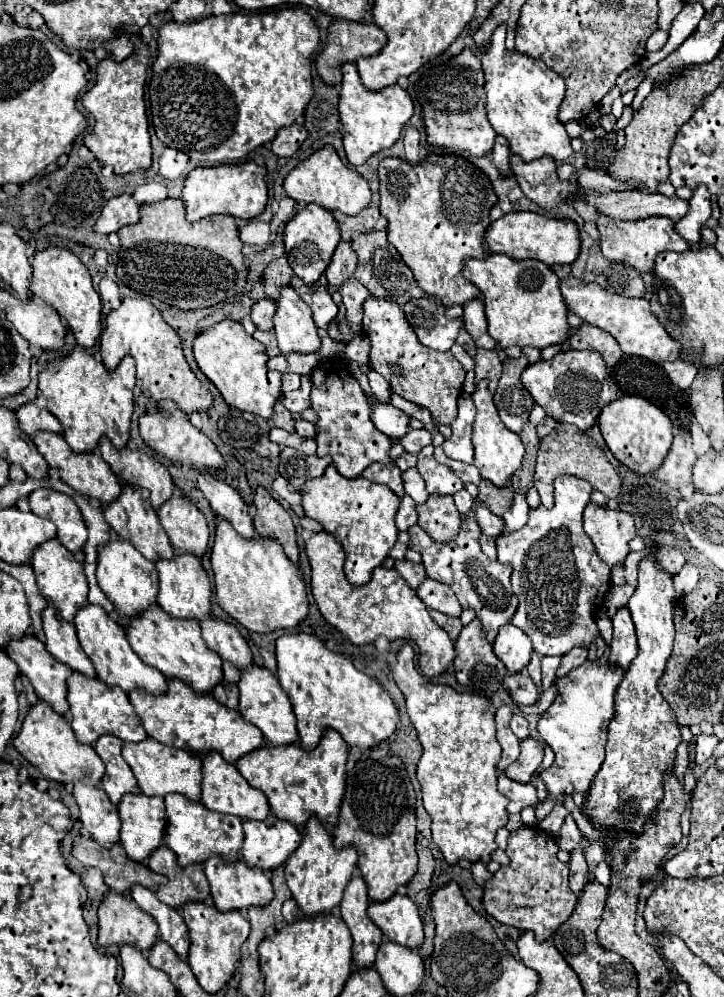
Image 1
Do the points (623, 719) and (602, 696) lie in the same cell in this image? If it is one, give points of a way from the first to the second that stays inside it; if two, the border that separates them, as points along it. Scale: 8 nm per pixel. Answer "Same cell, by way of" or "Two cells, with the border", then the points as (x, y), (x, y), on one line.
Two cells, with the border (590, 790), (593, 779), (599, 772), (606, 757), (608, 726), (613, 715), (615, 715), (614, 698), (623, 680), (624, 670)

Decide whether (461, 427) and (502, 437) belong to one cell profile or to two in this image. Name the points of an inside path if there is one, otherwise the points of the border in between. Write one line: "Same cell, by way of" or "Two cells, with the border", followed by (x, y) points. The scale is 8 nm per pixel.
Two cells, with the border (471, 394), (472, 404), (475, 404), (476, 409), (475, 420), (472, 424), (471, 437), (471, 441), (474, 447), (474, 464)

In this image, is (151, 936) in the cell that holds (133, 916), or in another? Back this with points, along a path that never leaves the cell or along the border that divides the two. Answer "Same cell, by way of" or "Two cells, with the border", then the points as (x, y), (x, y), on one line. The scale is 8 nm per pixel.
Same cell, by way of (145, 920)

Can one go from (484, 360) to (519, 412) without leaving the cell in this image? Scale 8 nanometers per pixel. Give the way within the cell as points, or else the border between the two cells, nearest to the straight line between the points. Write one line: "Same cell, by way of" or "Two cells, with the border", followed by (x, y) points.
Two cells, with the border (494, 394), (497, 390), (499, 379), (502, 375), (502, 363)

